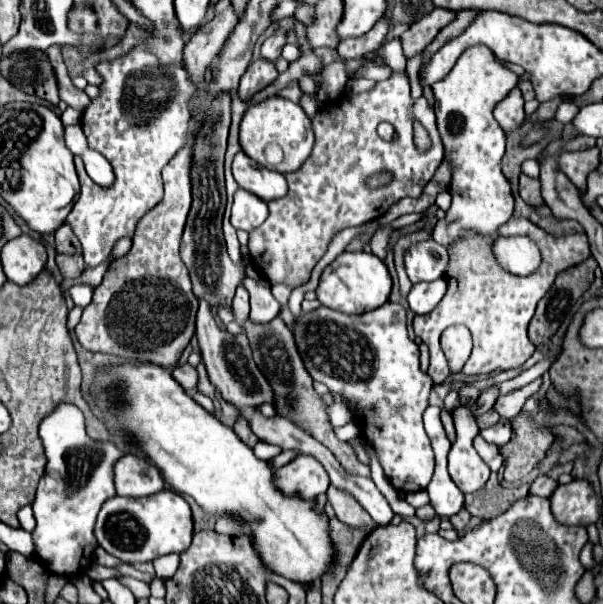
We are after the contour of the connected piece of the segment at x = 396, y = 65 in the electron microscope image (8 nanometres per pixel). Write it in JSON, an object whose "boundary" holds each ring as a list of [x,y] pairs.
{"boundary":[[[397,37],[387,42],[377,52],[371,52],[367,55],[367,60],[376,60],[377,57],[381,57],[384,60],[384,64],[389,66],[393,71],[405,72],[407,60],[403,54],[400,38]]]}

